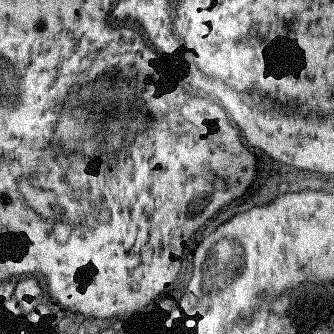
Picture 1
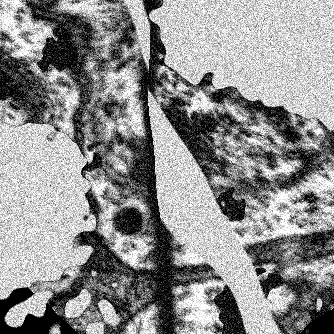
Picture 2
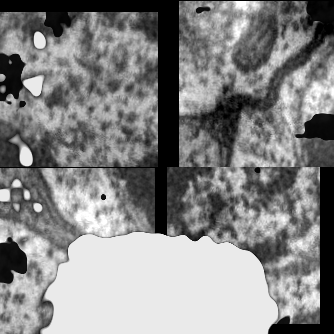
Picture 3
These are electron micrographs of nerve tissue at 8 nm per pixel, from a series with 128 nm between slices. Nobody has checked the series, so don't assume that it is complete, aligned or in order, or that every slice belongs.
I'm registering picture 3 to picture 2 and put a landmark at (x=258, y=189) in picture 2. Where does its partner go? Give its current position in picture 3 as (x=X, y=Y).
(x=177, y=229)

